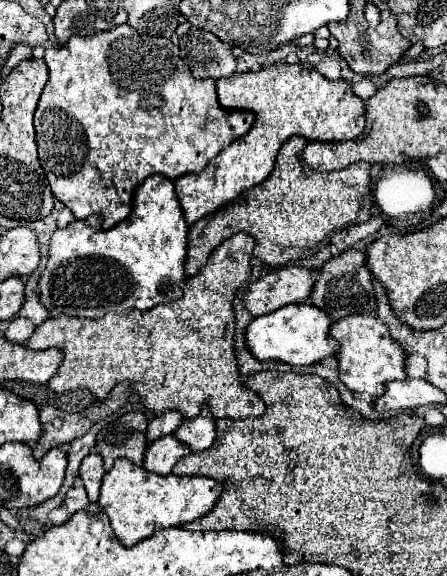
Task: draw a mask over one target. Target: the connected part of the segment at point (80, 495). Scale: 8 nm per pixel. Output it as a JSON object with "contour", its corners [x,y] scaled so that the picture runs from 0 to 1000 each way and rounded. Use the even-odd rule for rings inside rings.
{"contour":[[[163,844],[154,847],[145,868],[141,868],[141,878],[150,882],[150,892],[163,896],[172,885],[204,885],[213,889],[221,882],[221,875],[204,875],[195,868],[195,858],[190,858],[190,847],[186,844]]]}

